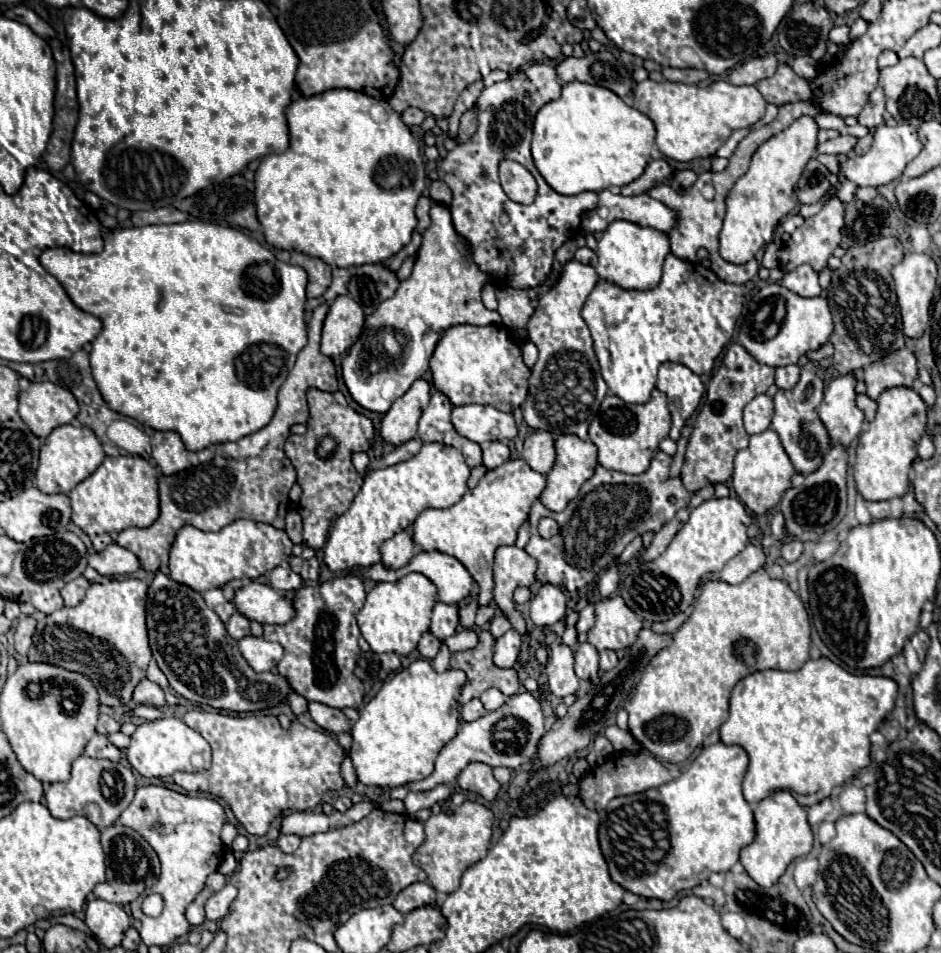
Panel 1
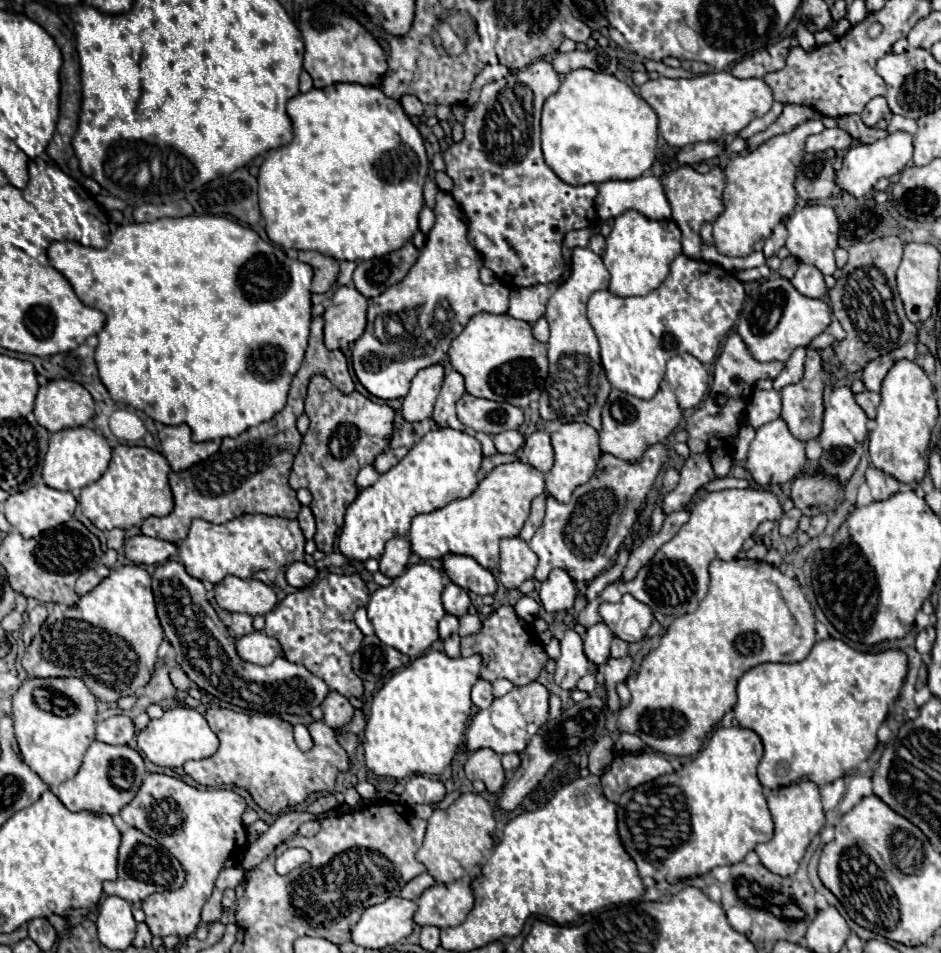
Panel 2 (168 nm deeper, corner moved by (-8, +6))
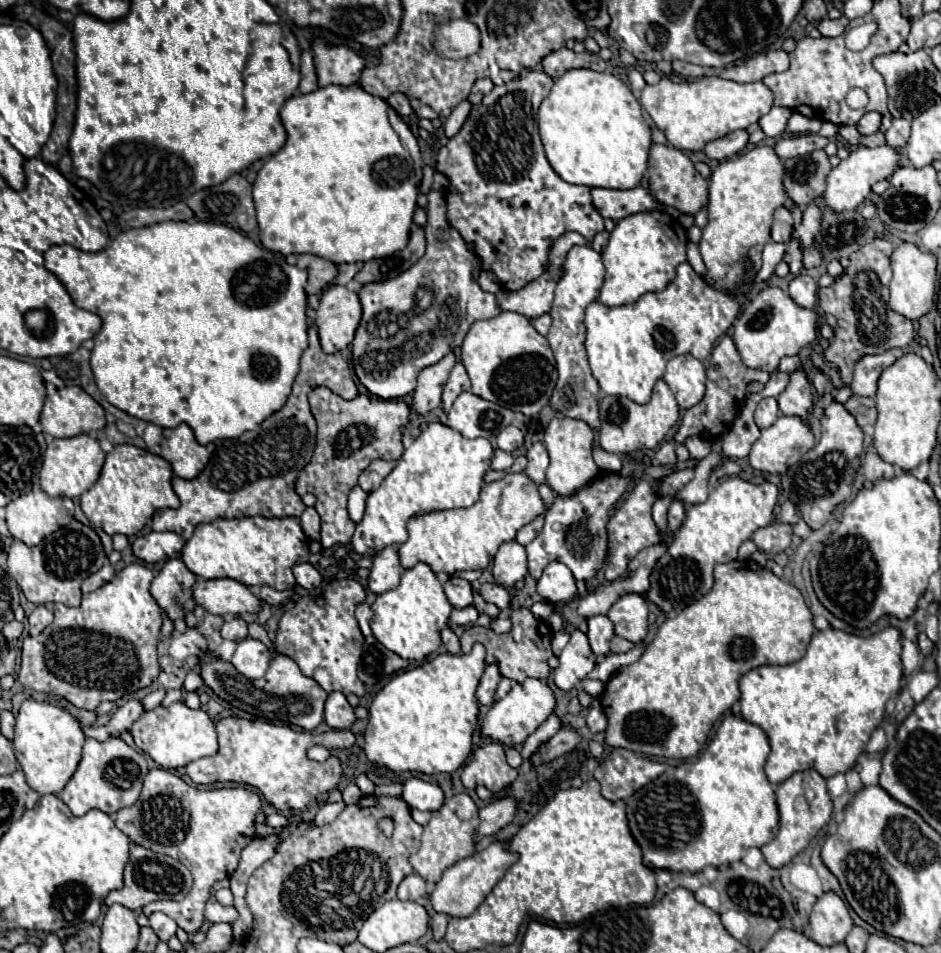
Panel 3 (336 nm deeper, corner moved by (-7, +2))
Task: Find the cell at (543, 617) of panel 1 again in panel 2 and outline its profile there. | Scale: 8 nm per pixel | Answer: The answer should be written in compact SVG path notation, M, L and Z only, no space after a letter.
M554 568L550 576L542 582L540 600L548 612L568 612L576 598L574 580L566 570Z

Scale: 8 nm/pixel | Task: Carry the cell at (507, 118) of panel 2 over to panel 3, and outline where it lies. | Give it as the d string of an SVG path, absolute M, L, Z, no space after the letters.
M529 70L517 80L495 86L477 106L473 106L461 132L437 154L435 170L449 178L445 196L449 224L481 258L483 270L493 272L505 290L519 290L539 278L547 270L551 244L565 232L579 232L587 240L593 240L593 236L603 230L603 218L591 204L589 188L561 180L545 158L537 128L537 110L551 88L553 78L537 70Z

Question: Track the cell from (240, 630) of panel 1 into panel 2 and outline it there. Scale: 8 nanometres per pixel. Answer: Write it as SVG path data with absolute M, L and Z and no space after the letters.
M232 614L232 626L230 626L230 630L232 630L232 634L236 638L254 632L254 628L252 628L252 616L250 614Z

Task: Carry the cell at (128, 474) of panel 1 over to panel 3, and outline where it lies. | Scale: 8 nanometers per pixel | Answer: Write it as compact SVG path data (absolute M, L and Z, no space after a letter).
M119 444L111 454L107 454L99 480L81 494L81 510L93 526L103 528L109 536L133 536L143 530L155 510L179 506L179 498L171 488L171 476L171 464L161 456L133 444Z

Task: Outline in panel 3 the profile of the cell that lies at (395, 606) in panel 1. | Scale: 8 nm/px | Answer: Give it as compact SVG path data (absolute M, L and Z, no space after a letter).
M417 564L403 572L401 584L395 590L383 592L371 604L373 620L371 630L375 638L391 652L403 656L405 660L425 660L431 652L441 646L439 632L447 626L453 606L445 598L443 586L427 564Z

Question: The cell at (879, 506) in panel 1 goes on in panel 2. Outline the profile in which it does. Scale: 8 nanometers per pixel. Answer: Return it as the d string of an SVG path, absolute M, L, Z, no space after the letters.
M868 466L868 470L866 470L866 484L870 486L872 496L876 500L884 500L884 496L892 496L892 492L900 490L900 482L894 476L890 476L874 466Z

